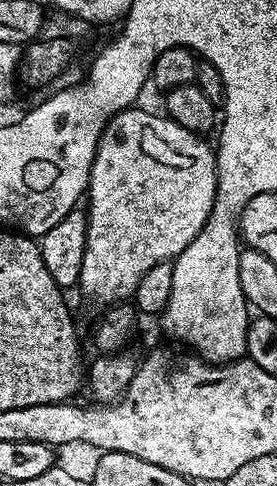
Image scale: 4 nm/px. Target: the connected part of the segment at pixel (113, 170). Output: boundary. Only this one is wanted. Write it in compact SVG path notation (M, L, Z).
M132 107L121 110L104 127L103 133L99 136L99 146L95 152L91 178L87 184L85 194L87 242L85 243L85 255L81 259L81 275L79 276L78 288L80 290L83 289L85 296L92 297L97 304L103 305L102 307L110 307L116 303L126 302L128 299L134 298L141 279L150 269L157 267L157 263L171 261L179 257L181 251L185 251L185 247L189 247L189 243L193 243L193 239L199 234L201 227L209 219L211 208L213 207L213 199L215 198L215 149L212 146L207 146L203 142L206 140L200 134L193 131L185 131L185 127L181 127L171 117L166 115L158 117L157 114L150 113L147 109L139 108Z

